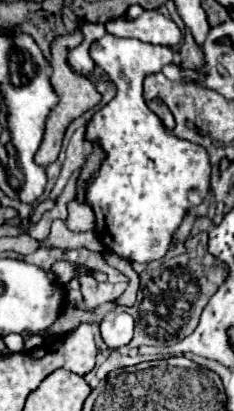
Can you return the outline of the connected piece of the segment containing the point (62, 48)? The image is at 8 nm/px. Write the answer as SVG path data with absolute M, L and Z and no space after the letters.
M80 23L74 33L68 33L68 35L64 35L64 37L56 37L56 39L52 41L52 45L50 45L50 55L52 55L52 59L50 59L50 65L52 65L50 81L52 81L54 91L56 91L58 97L60 97L60 103L58 103L58 105L52 109L52 113L48 115L44 139L42 139L42 145L40 145L40 149L38 149L38 153L36 153L36 157L34 157L34 161L36 161L38 165L50 165L50 163L58 157L66 127L68 127L76 117L80 117L80 115L84 115L88 109L96 107L96 105L100 103L100 99L102 99L100 93L96 91L96 87L92 85L92 81L88 81L88 79L82 77L82 75L76 75L76 73L66 65L66 53L68 53L68 49L80 45L82 39L84 39L84 35L82 35L82 23Z

